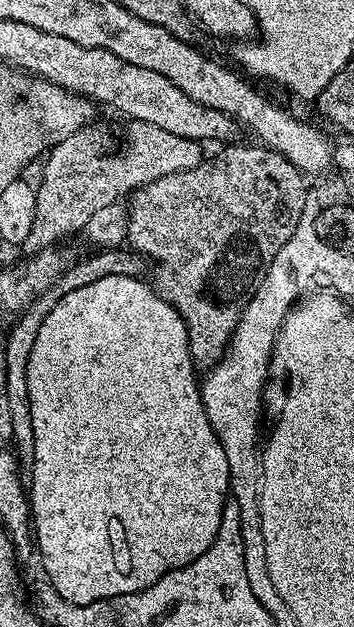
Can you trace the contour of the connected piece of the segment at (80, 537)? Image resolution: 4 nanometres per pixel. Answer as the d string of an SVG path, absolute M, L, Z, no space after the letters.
M110 275L79 287L64 295L41 324L27 365L27 399L30 400L35 440L35 461L28 474L28 496L32 537L36 542L36 553L42 556L45 580L60 593L67 606L77 607L96 603L100 599L144 591L165 573L200 559L200 555L212 547L220 531L222 512L230 497L230 472L224 447L220 447L220 439L216 439L216 431L212 431L212 423L208 423L200 377L194 374L194 369L196 362L190 354L186 320L158 294L157 289L136 277Z

